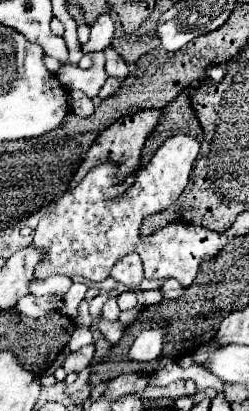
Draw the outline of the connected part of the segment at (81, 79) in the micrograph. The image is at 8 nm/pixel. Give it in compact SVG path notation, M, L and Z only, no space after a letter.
M91 51L89 57L93 59L93 67L89 71L75 71L73 73L73 87L67 87L67 89L85 89L87 95L97 95L97 91L101 89L101 85L107 79L105 51Z

